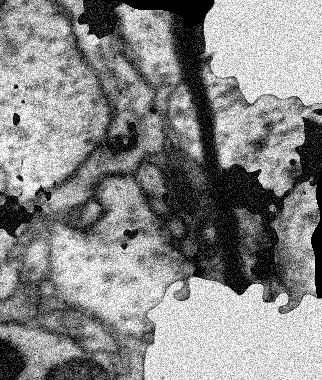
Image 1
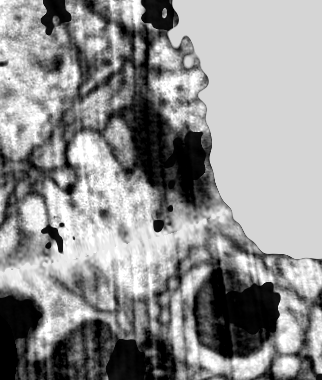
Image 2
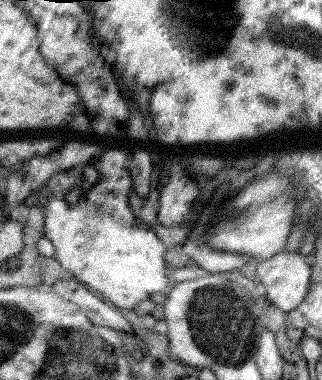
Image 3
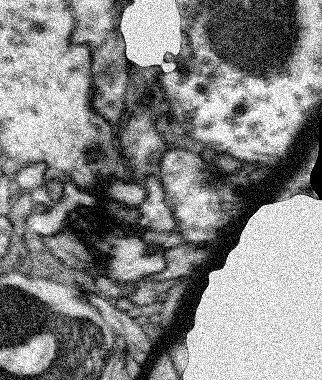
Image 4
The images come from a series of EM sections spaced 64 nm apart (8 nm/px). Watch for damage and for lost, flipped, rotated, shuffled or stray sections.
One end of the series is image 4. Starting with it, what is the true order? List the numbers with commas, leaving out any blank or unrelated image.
4, 3, 1, 2

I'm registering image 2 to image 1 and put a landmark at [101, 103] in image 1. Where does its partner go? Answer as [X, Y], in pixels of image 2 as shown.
[72, 63]

